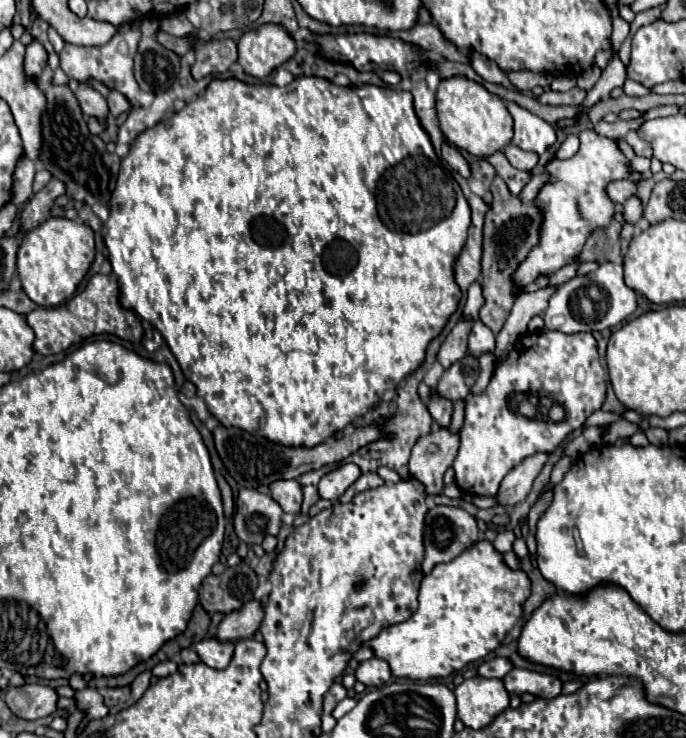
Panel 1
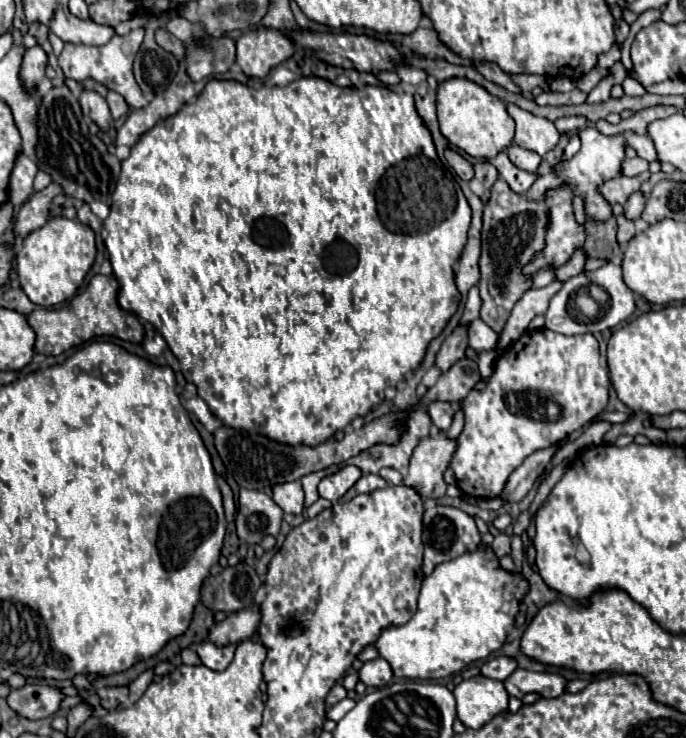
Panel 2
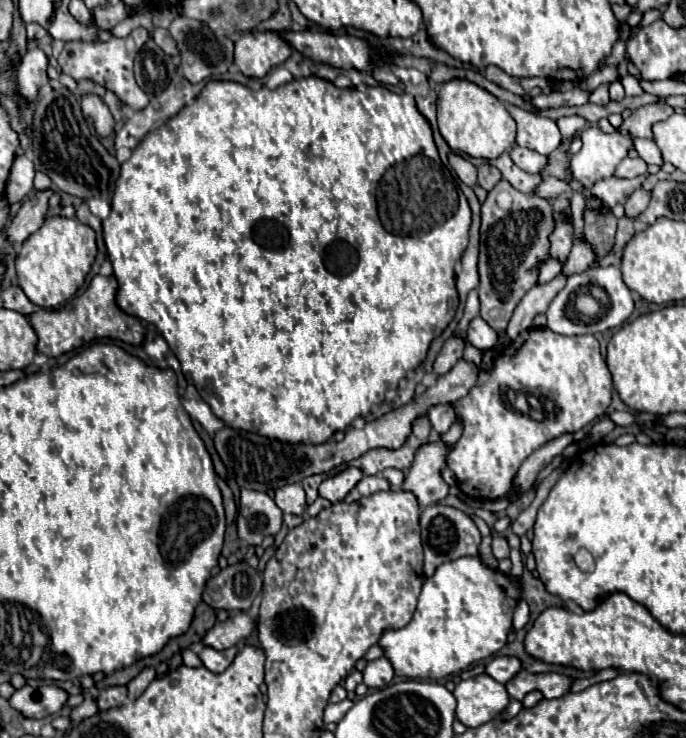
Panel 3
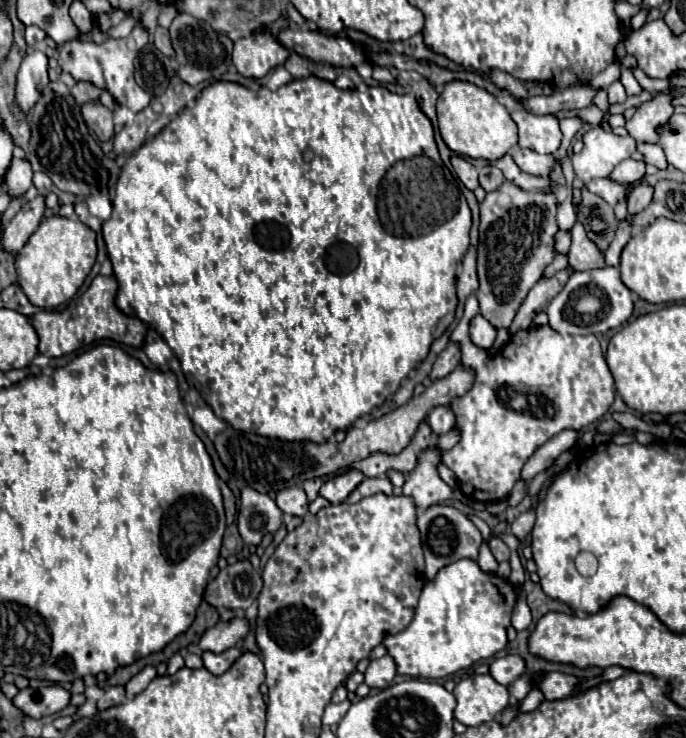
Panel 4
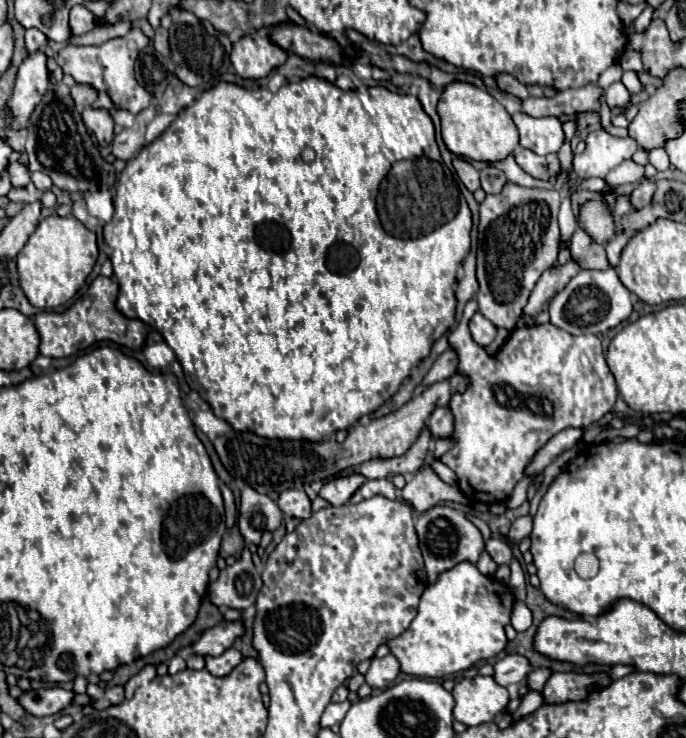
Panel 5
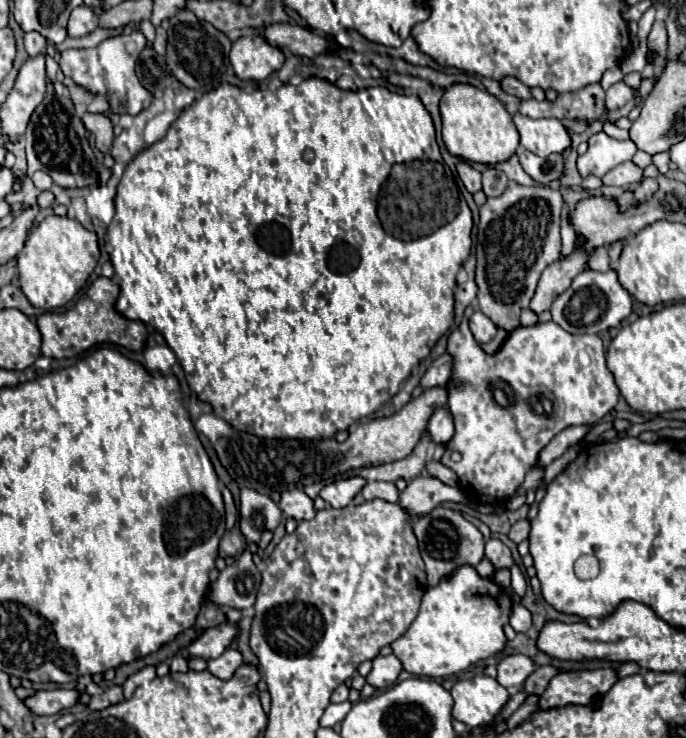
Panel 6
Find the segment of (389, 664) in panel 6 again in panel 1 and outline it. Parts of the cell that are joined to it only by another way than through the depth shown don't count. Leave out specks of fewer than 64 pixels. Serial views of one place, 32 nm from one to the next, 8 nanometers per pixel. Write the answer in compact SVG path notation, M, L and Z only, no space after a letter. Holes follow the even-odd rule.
M370 658L358 664L358 668L354 670L356 680L360 680L366 686L384 686L390 682L392 674L390 674L390 666L380 660L380 658Z

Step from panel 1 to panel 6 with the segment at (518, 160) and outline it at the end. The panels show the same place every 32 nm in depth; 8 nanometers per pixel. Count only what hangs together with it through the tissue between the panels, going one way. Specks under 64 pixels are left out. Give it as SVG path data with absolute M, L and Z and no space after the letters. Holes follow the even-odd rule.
M518 150L516 154L518 154L518 160L520 160L524 172L530 174L540 184L550 184L552 180L558 180L564 172L564 164L562 164L560 154L552 154L548 158L540 158L532 152L522 154L522 150Z

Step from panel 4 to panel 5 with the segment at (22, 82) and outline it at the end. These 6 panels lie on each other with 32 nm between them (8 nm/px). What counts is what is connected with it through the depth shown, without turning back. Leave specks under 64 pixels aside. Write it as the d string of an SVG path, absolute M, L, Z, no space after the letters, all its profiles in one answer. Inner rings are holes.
M36 52L28 54L26 60L18 68L18 78L14 86L14 94L8 102L12 126L22 128L28 122L28 116L32 114L34 106L42 100L46 92L46 54Z

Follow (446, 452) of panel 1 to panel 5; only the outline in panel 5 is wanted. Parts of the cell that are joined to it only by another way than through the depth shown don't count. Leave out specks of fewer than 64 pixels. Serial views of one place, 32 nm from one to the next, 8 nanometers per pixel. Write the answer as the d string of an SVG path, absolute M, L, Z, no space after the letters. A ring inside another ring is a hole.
M424 462L424 468L420 468L420 472L414 472L406 486L402 488L402 498L408 500L416 512L424 512L440 502L446 502L446 500L452 500L452 502L462 502L466 504L466 496L458 490L458 488L452 488L448 484L444 484L436 472L432 472L432 466Z

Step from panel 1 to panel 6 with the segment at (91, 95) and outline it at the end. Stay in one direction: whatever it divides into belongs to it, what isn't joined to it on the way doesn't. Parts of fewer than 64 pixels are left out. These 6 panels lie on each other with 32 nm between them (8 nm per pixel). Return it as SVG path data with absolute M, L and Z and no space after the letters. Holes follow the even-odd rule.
M84 112L82 120L86 124L86 130L94 134L96 148L102 150L102 152L110 150L112 148L112 140L114 140L112 120L106 114L92 114L92 112Z

